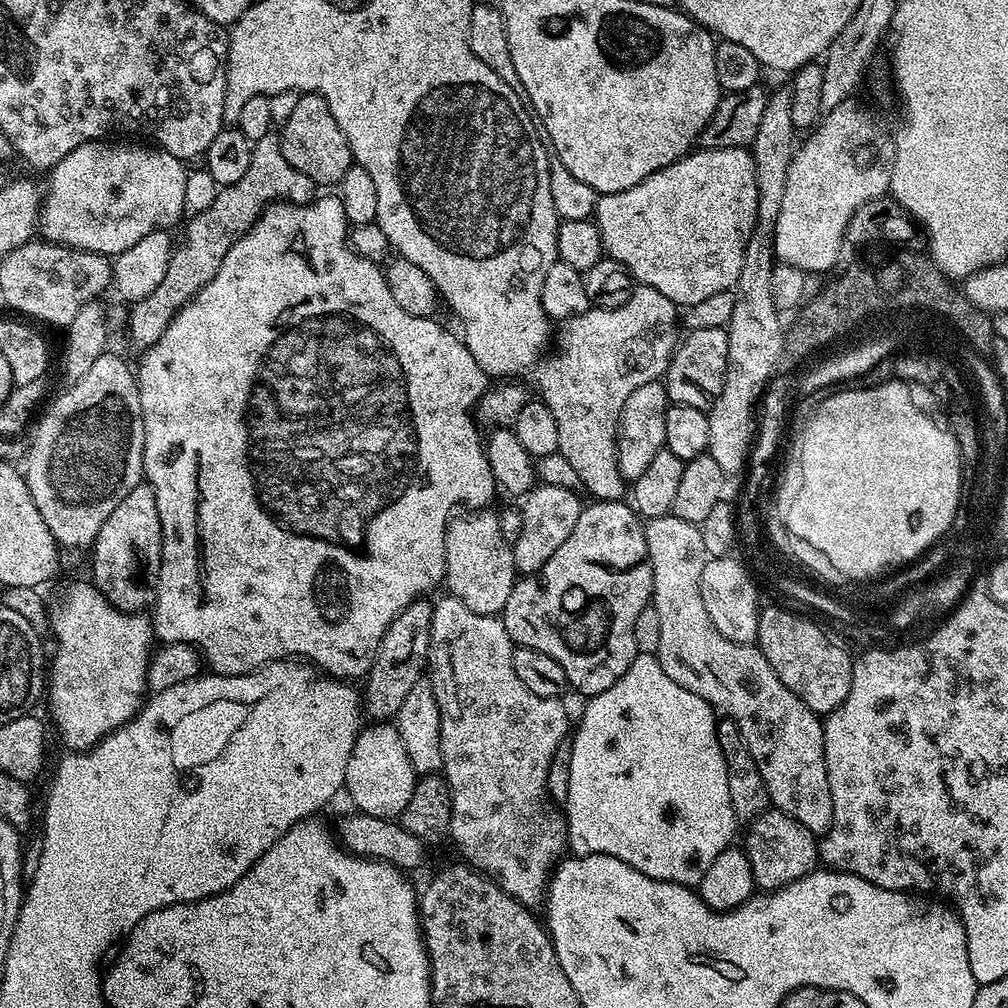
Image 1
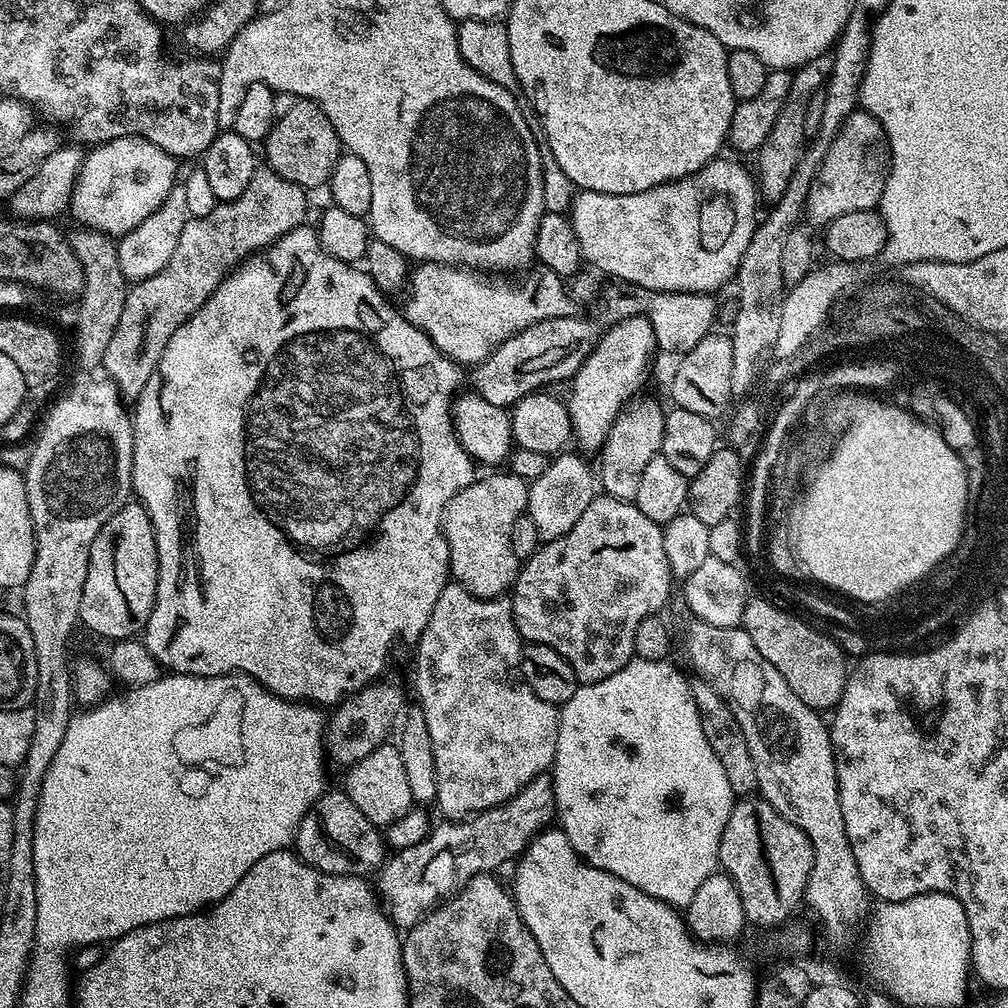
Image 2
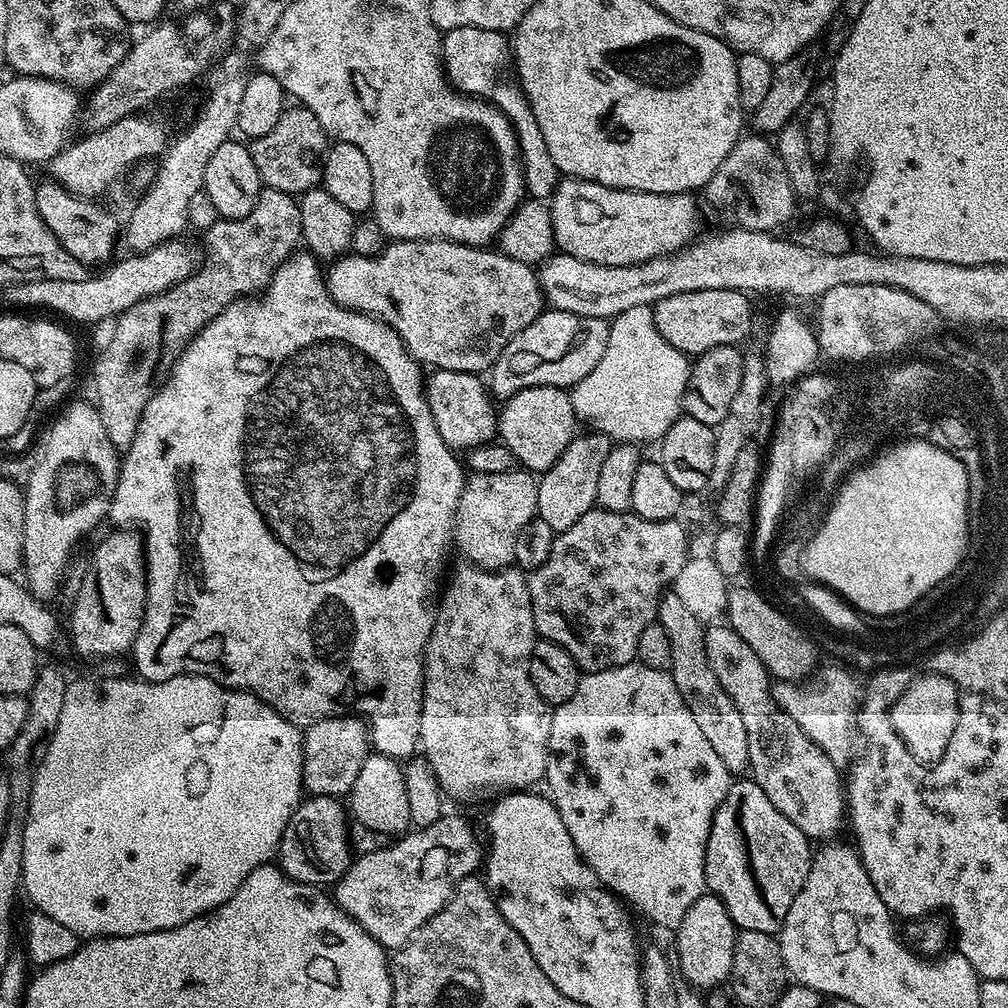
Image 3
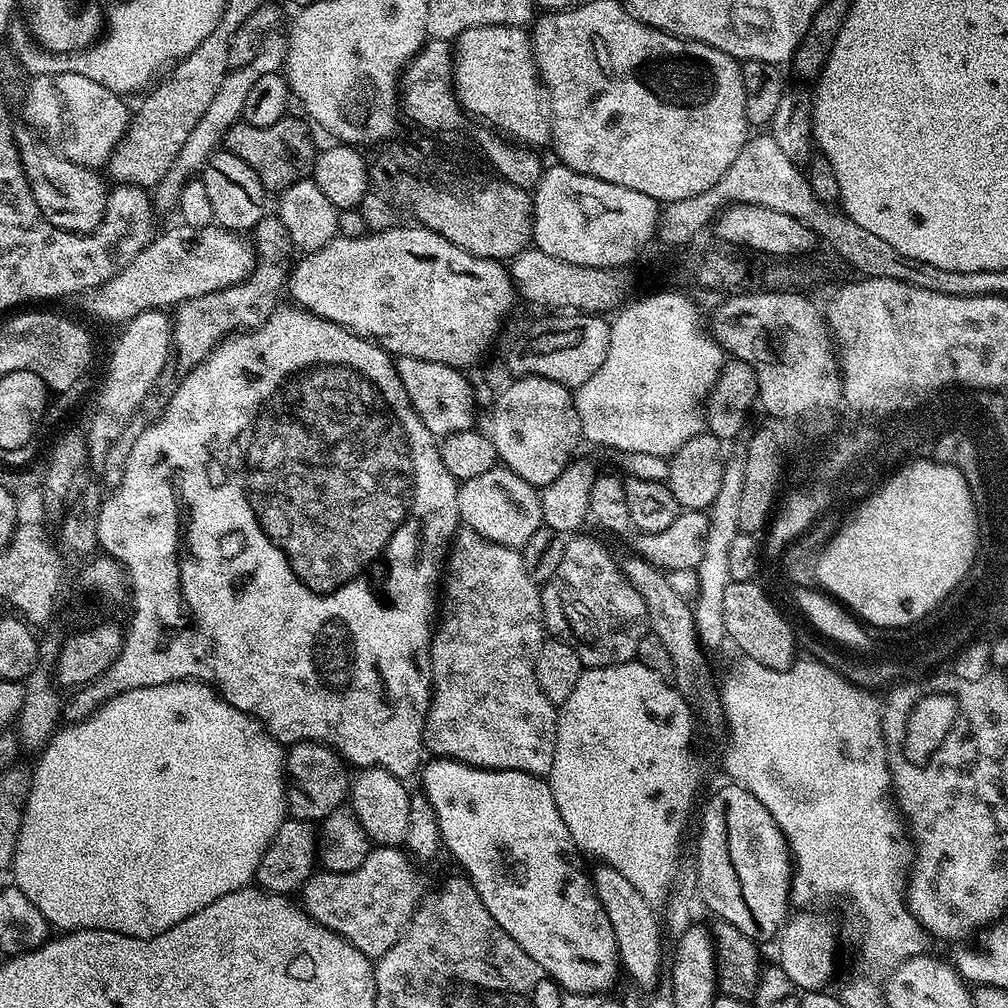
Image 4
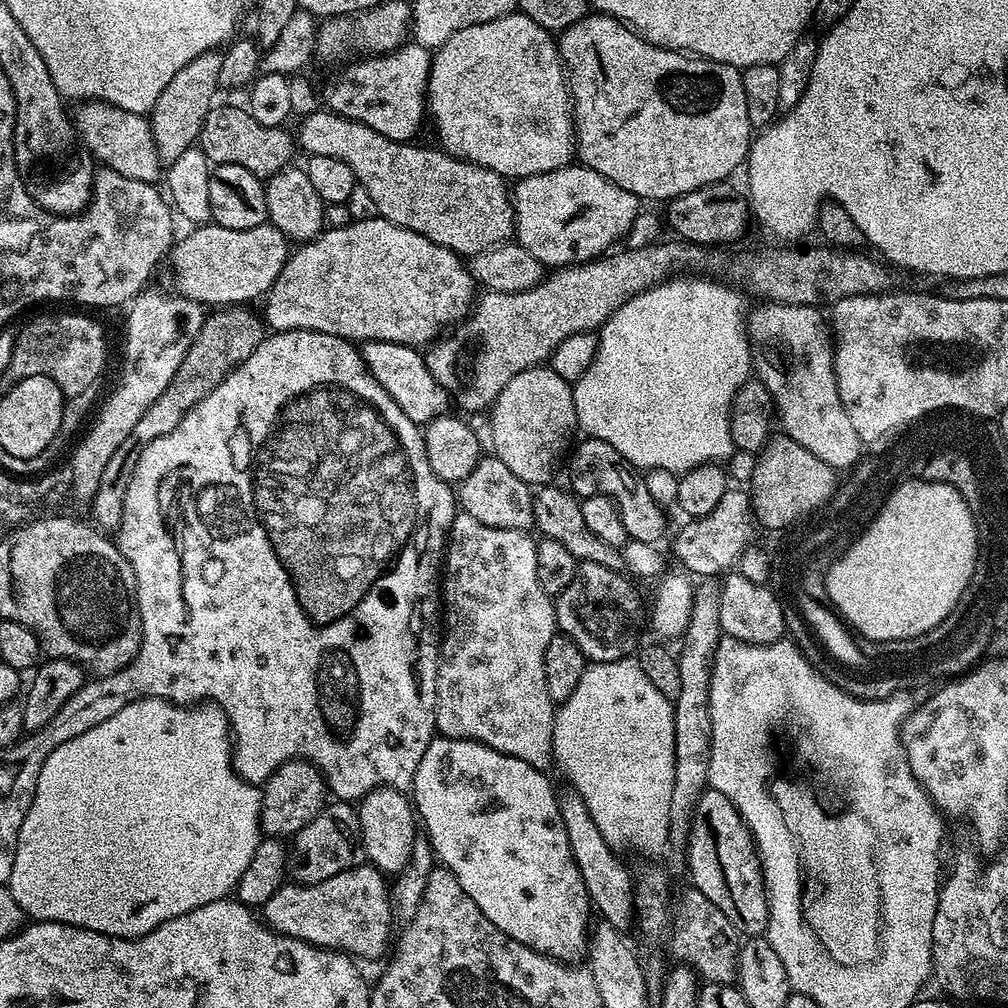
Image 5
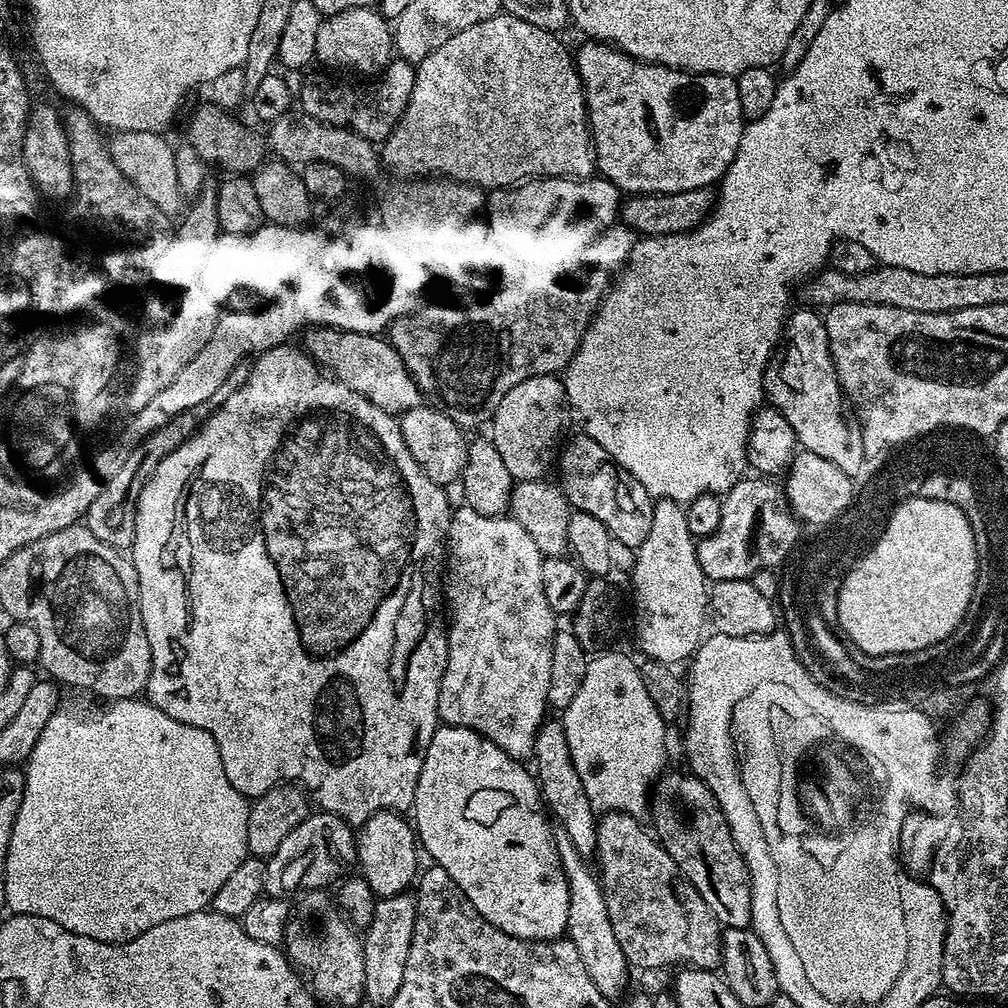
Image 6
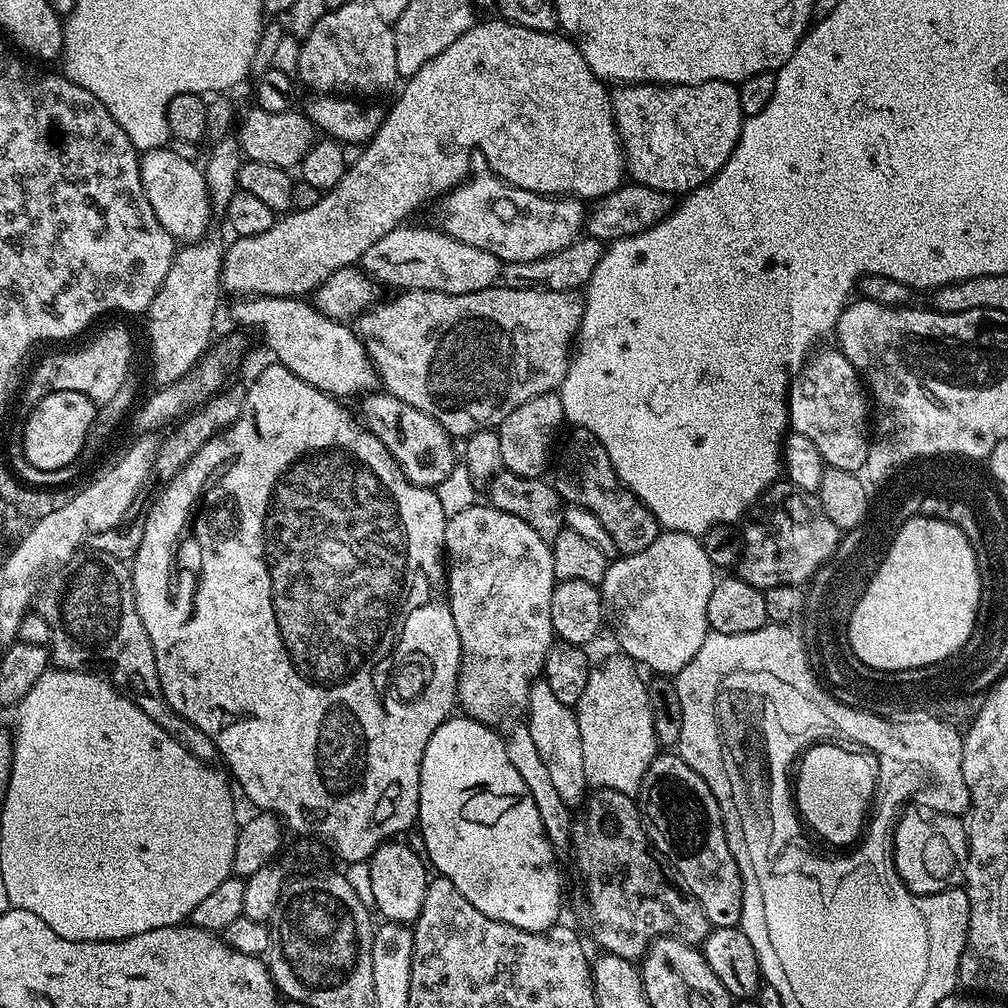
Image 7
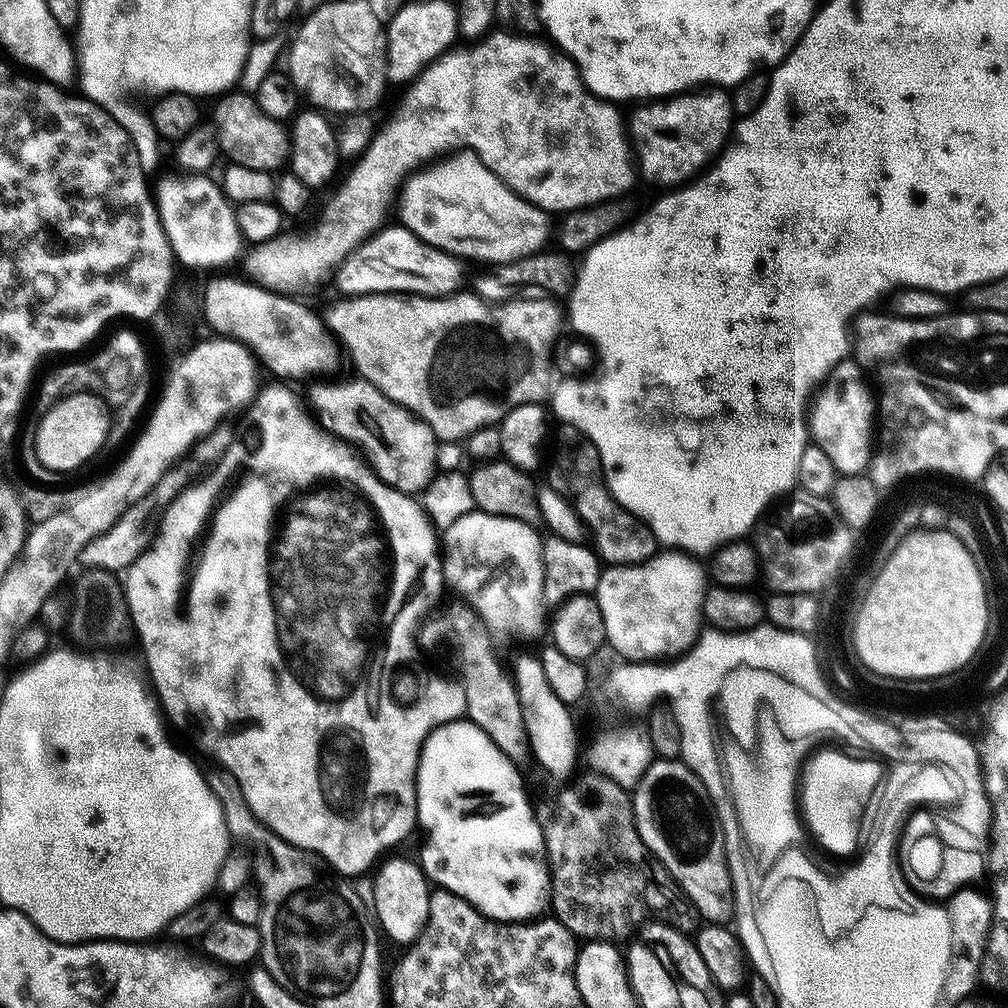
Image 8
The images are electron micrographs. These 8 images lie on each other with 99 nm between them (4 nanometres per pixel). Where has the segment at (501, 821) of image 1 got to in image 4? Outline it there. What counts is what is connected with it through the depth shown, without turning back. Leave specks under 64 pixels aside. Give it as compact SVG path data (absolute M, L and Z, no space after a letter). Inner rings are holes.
M461 527L446 557L442 596L442 611L430 645L432 701L424 723L425 749L432 751L433 757L457 760L475 768L522 770L531 776L547 777L554 766L558 708L542 694L534 674L534 658L546 638L546 629L540 588L526 574L523 555Z

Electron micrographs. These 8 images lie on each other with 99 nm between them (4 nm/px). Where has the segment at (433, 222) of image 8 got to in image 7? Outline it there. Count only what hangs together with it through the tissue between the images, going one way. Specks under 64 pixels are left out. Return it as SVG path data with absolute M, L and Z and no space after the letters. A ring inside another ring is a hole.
M495 174L487 175L473 175L439 201L439 227L447 236L478 246L478 250L494 254L501 262L511 262L548 256L581 235L586 215L585 201L575 196L539 196L537 192L507 184Z

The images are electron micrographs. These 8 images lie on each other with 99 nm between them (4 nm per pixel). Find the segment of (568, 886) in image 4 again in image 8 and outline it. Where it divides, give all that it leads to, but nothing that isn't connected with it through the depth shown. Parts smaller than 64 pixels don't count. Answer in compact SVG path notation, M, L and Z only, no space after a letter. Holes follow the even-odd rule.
M467 718L438 726L426 738L416 771L416 818L424 831L418 863L436 888L458 894L492 920L527 922L549 907L548 857L544 854L544 830L524 793L517 765Z

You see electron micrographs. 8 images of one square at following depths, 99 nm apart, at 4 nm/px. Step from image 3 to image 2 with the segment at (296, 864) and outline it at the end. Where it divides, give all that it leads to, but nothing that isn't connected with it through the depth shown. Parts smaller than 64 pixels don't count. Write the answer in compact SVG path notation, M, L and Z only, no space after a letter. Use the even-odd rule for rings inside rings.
M325 790L302 818L296 831L294 851L305 864L326 874L368 878L384 867L386 836L358 806L354 806L354 802L350 802L347 792Z

